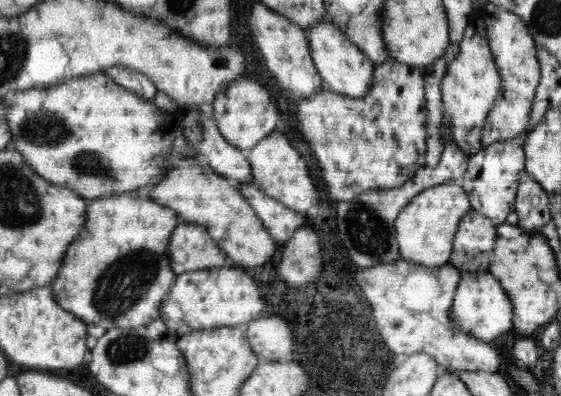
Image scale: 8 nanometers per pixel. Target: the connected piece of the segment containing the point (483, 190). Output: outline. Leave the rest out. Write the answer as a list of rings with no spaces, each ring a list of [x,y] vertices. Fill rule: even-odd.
[[[525,133],[510,140],[496,141],[488,147],[482,147],[478,153],[469,155],[468,167],[460,181],[471,207],[489,217],[494,225],[506,222],[509,213],[515,211],[516,193],[520,177],[525,171]]]

